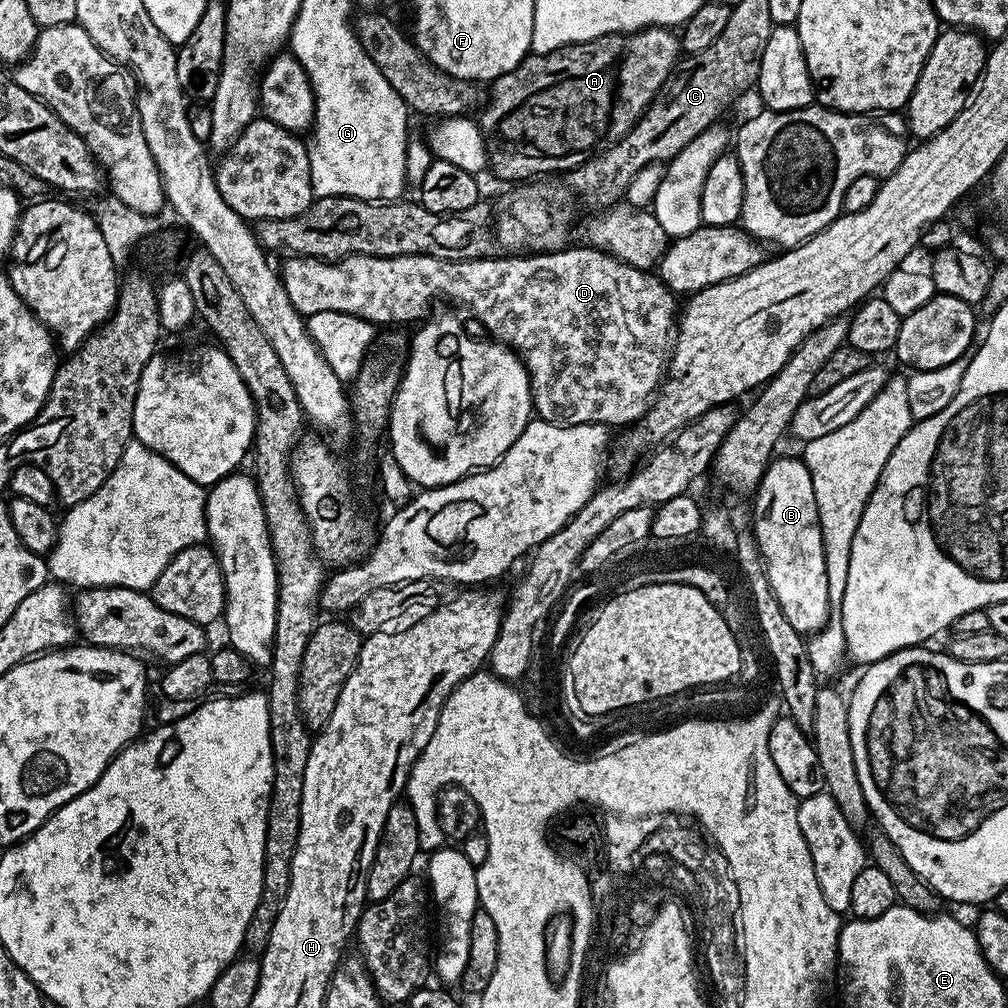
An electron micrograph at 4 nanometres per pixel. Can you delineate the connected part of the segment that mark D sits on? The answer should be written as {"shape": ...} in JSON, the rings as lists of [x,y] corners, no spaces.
{"shape":[[[565,246],[555,252],[537,252],[535,254],[512,254],[516,256],[499,256],[493,254],[482,260],[443,260],[433,256],[343,256],[341,260],[319,260],[309,256],[289,255],[282,267],[282,279],[286,294],[290,294],[290,302],[294,310],[307,318],[323,311],[340,311],[342,314],[360,316],[369,320],[375,326],[404,326],[411,320],[419,321],[424,311],[435,302],[439,296],[445,296],[464,308],[469,308],[480,319],[480,324],[485,328],[491,339],[509,347],[524,364],[528,371],[528,381],[532,387],[532,406],[535,415],[539,419],[551,424],[632,424],[643,421],[648,413],[648,407],[666,375],[666,369],[670,359],[670,345],[674,340],[674,329],[678,324],[677,297],[669,288],[661,282],[659,275],[643,268],[635,268],[626,262],[616,260],[608,253],[598,248],[583,246],[584,248],[572,248]]]}

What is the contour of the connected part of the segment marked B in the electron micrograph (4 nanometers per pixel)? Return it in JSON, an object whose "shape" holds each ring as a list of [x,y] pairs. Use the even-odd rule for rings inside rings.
{"shape":[[[792,456],[773,459],[756,487],[754,499],[752,525],[782,613],[801,634],[819,632],[828,621],[828,583],[814,482],[803,459],[795,460]]]}

